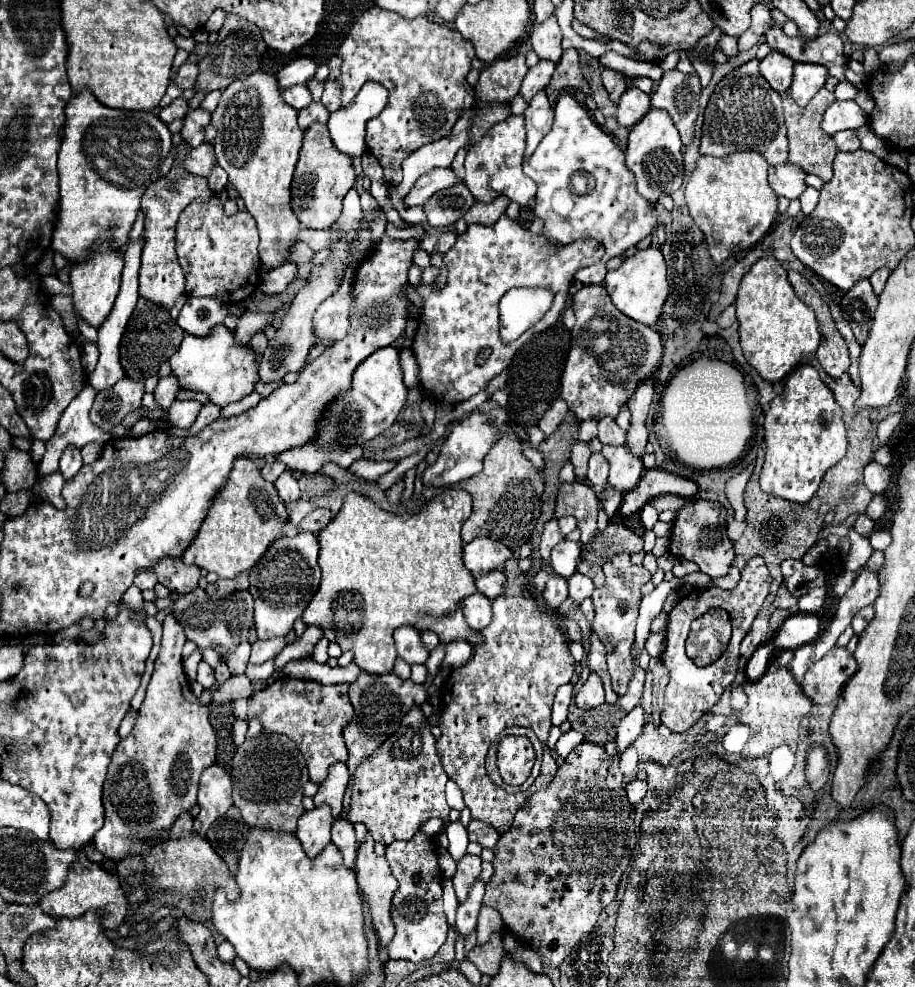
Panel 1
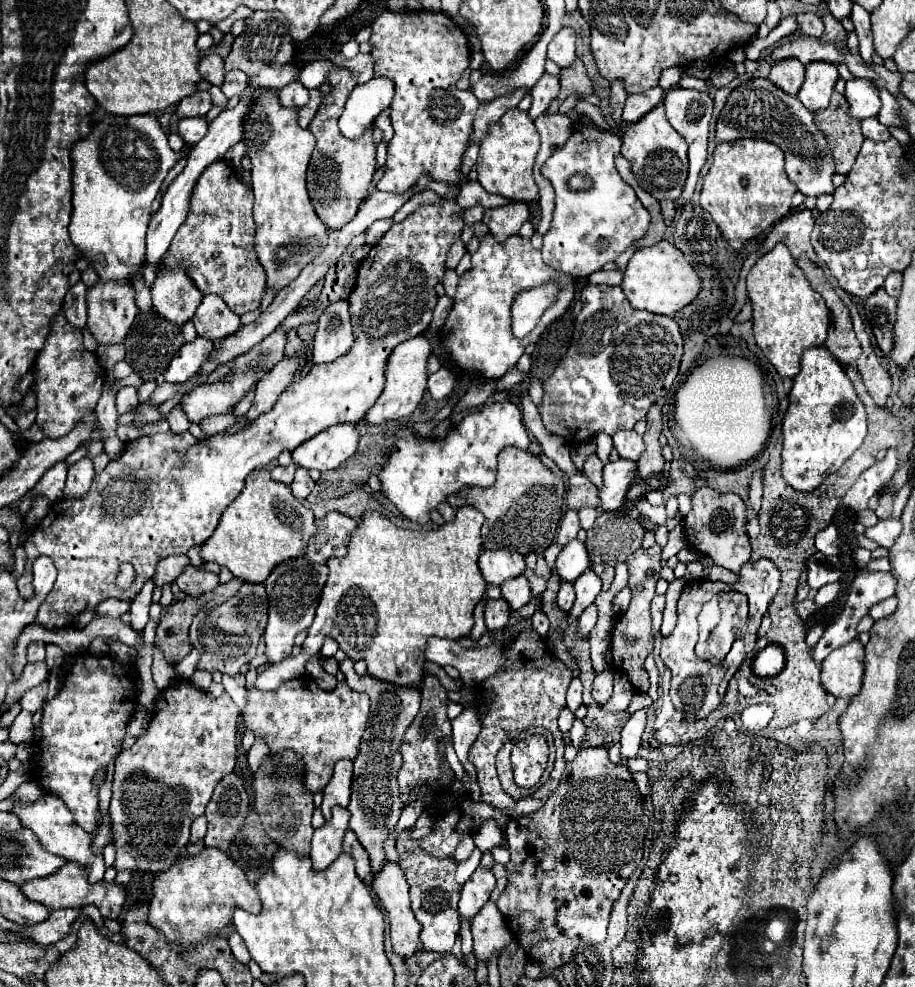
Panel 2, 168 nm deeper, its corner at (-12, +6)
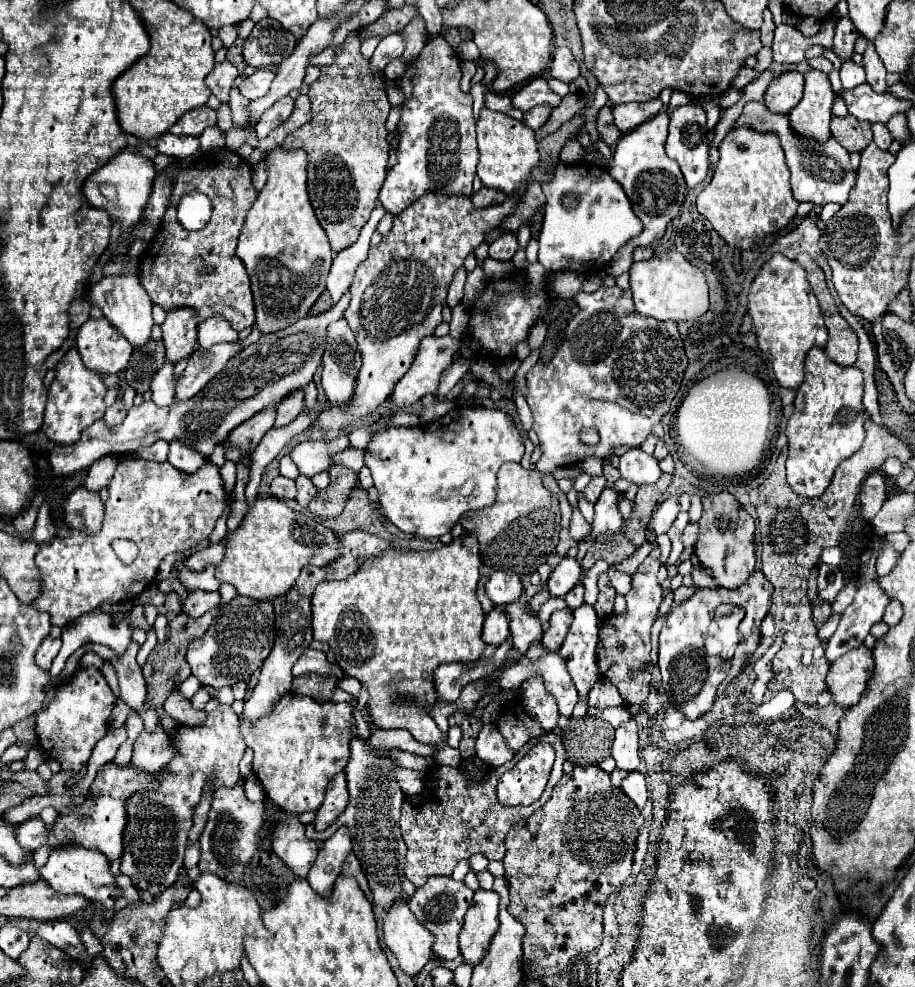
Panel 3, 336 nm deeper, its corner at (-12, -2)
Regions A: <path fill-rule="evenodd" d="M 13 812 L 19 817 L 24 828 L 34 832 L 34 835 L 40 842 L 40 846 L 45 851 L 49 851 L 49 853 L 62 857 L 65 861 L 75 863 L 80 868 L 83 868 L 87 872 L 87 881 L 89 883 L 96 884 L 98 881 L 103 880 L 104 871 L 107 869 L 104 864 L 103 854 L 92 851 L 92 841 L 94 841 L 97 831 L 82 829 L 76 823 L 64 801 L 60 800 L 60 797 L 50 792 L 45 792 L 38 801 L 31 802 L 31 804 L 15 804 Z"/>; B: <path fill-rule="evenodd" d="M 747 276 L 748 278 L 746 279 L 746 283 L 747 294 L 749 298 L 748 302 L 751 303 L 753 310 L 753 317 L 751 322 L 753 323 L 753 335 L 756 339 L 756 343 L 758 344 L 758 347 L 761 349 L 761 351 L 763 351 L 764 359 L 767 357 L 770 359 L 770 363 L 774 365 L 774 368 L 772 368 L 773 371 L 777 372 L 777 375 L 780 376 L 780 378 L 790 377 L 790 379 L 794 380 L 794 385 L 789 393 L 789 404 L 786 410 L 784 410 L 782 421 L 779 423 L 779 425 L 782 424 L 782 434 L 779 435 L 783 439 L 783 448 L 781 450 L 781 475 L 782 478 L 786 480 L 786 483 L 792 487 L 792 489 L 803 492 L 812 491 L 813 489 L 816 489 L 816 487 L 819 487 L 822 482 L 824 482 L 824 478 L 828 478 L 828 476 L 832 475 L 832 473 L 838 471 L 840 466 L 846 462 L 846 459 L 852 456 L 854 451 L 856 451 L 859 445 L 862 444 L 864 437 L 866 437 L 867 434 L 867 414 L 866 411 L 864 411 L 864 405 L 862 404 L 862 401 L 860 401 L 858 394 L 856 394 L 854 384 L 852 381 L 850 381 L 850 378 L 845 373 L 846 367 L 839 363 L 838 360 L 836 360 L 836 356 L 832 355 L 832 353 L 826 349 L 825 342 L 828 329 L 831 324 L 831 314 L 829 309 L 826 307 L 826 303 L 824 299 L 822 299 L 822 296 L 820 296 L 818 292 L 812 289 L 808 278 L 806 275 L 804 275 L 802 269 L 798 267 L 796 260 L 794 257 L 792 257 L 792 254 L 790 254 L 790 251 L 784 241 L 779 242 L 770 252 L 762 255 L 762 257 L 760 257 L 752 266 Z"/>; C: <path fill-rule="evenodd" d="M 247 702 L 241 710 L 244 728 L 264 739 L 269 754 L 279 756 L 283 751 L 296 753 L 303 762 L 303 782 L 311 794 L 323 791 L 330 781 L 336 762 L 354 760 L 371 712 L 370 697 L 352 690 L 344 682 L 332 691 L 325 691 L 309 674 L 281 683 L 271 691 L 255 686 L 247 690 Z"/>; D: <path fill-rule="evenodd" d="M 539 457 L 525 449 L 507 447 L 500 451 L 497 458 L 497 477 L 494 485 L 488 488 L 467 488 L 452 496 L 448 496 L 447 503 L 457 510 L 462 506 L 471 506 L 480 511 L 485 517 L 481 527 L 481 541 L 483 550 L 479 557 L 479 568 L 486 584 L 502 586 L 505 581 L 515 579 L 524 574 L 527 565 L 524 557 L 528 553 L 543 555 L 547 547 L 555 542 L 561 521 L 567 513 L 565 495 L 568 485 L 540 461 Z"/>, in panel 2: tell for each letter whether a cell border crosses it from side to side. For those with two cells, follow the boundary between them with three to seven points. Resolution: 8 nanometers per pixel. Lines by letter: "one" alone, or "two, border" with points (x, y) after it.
A: one
B: two, border (824, 346), (808, 348), (801, 355), (799, 370), (793, 378)
C: one
D: two, border (483, 550), (508, 548), (520, 552), (524, 556)

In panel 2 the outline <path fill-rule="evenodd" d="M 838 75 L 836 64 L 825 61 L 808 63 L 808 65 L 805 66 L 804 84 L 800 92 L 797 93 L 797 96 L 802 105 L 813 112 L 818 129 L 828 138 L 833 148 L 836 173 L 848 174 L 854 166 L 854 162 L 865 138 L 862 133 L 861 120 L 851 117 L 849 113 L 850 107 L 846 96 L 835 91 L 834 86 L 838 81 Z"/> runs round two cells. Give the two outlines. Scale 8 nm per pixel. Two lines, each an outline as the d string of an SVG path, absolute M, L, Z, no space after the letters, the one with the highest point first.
M814 61L805 66L804 84L797 93L798 100L811 112L820 112L830 104L839 78L836 64Z
M833 91L830 104L820 112L813 112L818 129L828 138L836 163L836 173L848 174L865 140L861 120L851 117L846 96Z

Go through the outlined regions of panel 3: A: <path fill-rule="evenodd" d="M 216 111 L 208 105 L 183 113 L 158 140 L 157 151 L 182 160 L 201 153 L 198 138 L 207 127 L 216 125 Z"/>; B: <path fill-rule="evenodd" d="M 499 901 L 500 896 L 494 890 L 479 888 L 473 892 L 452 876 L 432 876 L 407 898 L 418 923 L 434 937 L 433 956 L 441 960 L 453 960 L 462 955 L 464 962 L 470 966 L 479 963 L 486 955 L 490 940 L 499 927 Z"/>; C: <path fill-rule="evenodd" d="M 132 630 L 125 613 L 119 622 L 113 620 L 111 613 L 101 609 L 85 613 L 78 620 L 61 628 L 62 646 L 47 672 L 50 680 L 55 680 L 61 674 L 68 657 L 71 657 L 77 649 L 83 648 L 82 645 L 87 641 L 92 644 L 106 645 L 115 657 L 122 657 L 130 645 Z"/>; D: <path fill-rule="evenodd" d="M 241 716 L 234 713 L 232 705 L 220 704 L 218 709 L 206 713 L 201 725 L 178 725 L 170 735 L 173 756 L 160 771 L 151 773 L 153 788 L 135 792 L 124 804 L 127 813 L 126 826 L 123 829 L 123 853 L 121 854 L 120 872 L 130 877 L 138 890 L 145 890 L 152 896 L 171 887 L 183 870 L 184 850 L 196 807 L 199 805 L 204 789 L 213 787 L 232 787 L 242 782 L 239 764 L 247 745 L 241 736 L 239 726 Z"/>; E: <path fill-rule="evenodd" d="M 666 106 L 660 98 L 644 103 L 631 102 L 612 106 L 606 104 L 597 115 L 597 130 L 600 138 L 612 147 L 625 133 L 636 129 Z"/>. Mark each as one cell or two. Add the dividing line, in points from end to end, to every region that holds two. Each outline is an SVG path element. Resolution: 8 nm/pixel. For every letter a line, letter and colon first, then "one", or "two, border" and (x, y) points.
A: two, border (169, 132), (184, 134), (198, 137)
B: two, border (473, 892), (472, 900), (466, 909), (458, 933), (458, 947), (461, 954)
C: one
D: one
E: two, border (613, 106), (612, 120), (622, 134)

